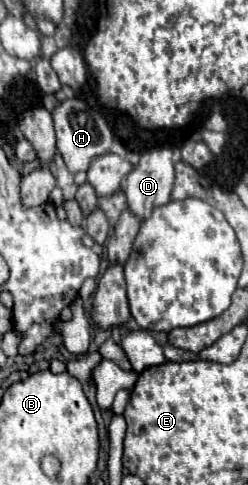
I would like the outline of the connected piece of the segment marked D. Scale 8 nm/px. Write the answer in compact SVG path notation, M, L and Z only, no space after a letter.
M158 147L146 151L124 183L128 209L138 219L146 221L156 207L166 205L170 201L172 181L174 181L172 149Z

